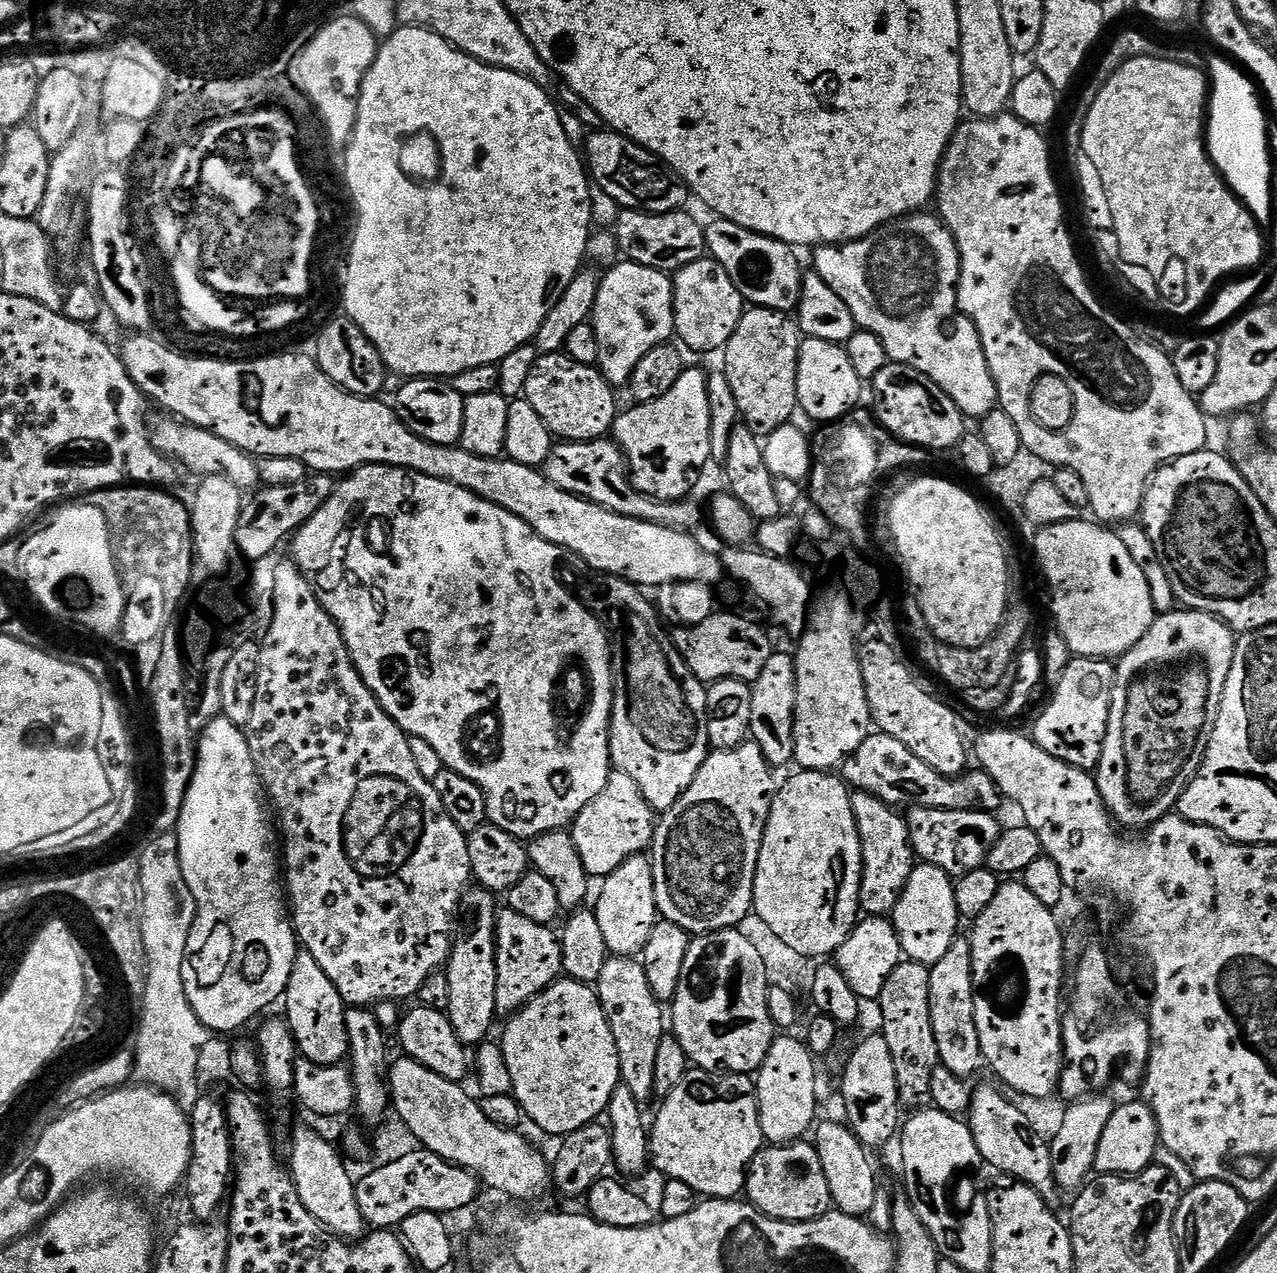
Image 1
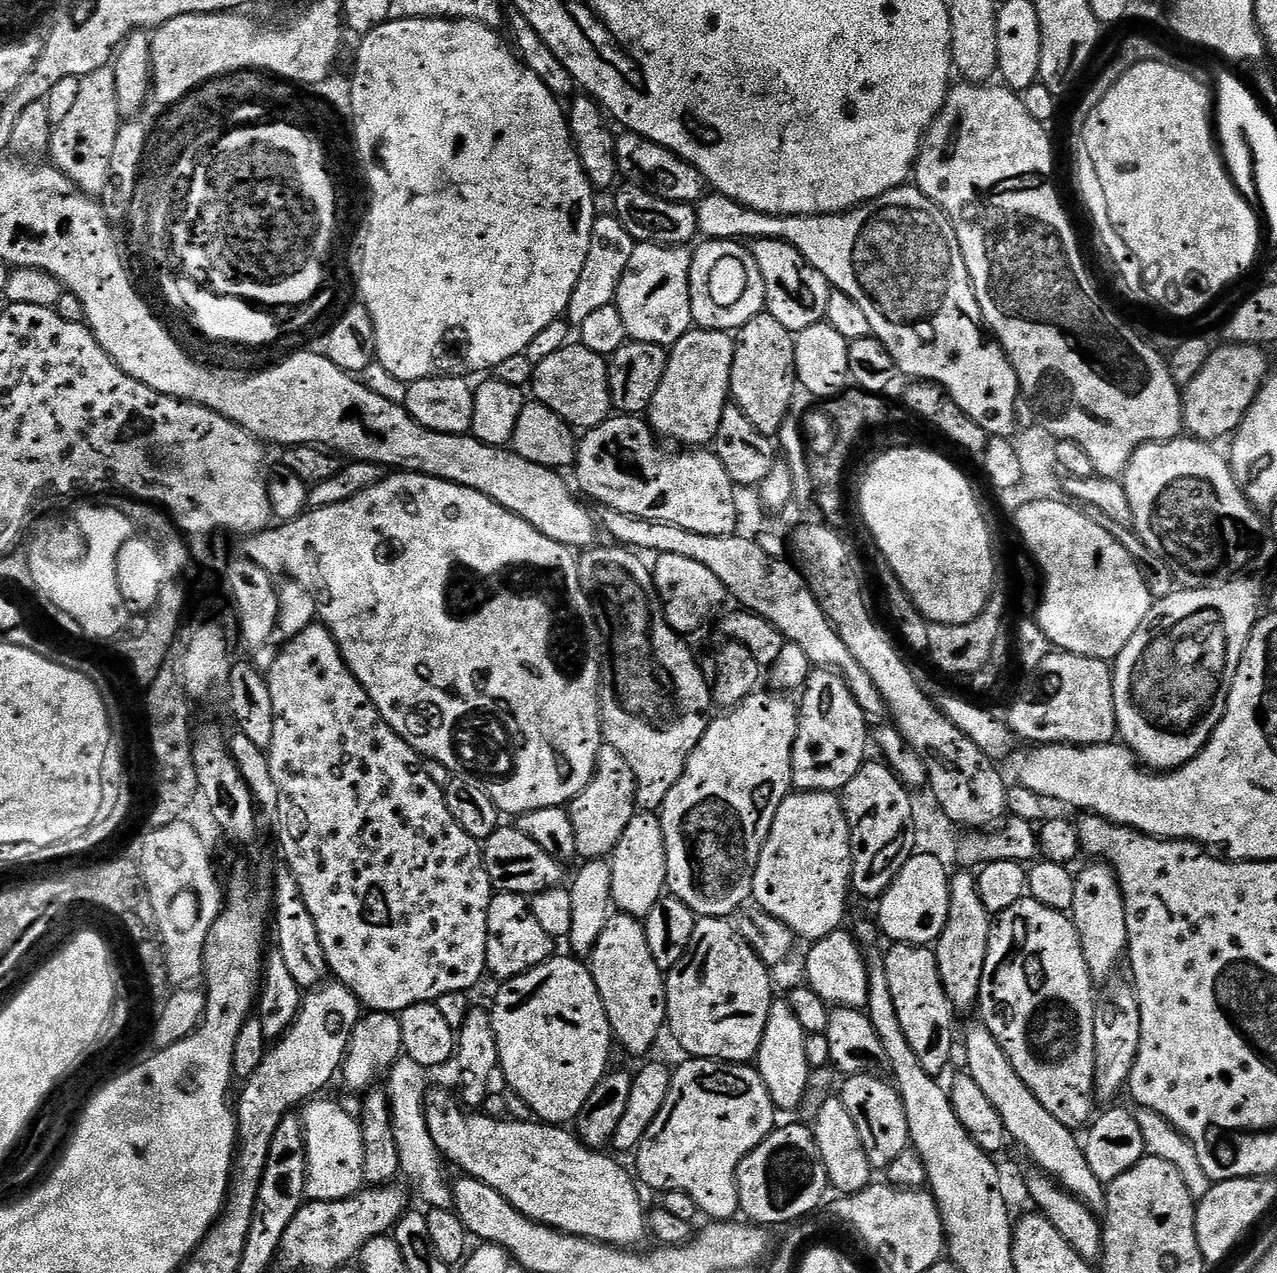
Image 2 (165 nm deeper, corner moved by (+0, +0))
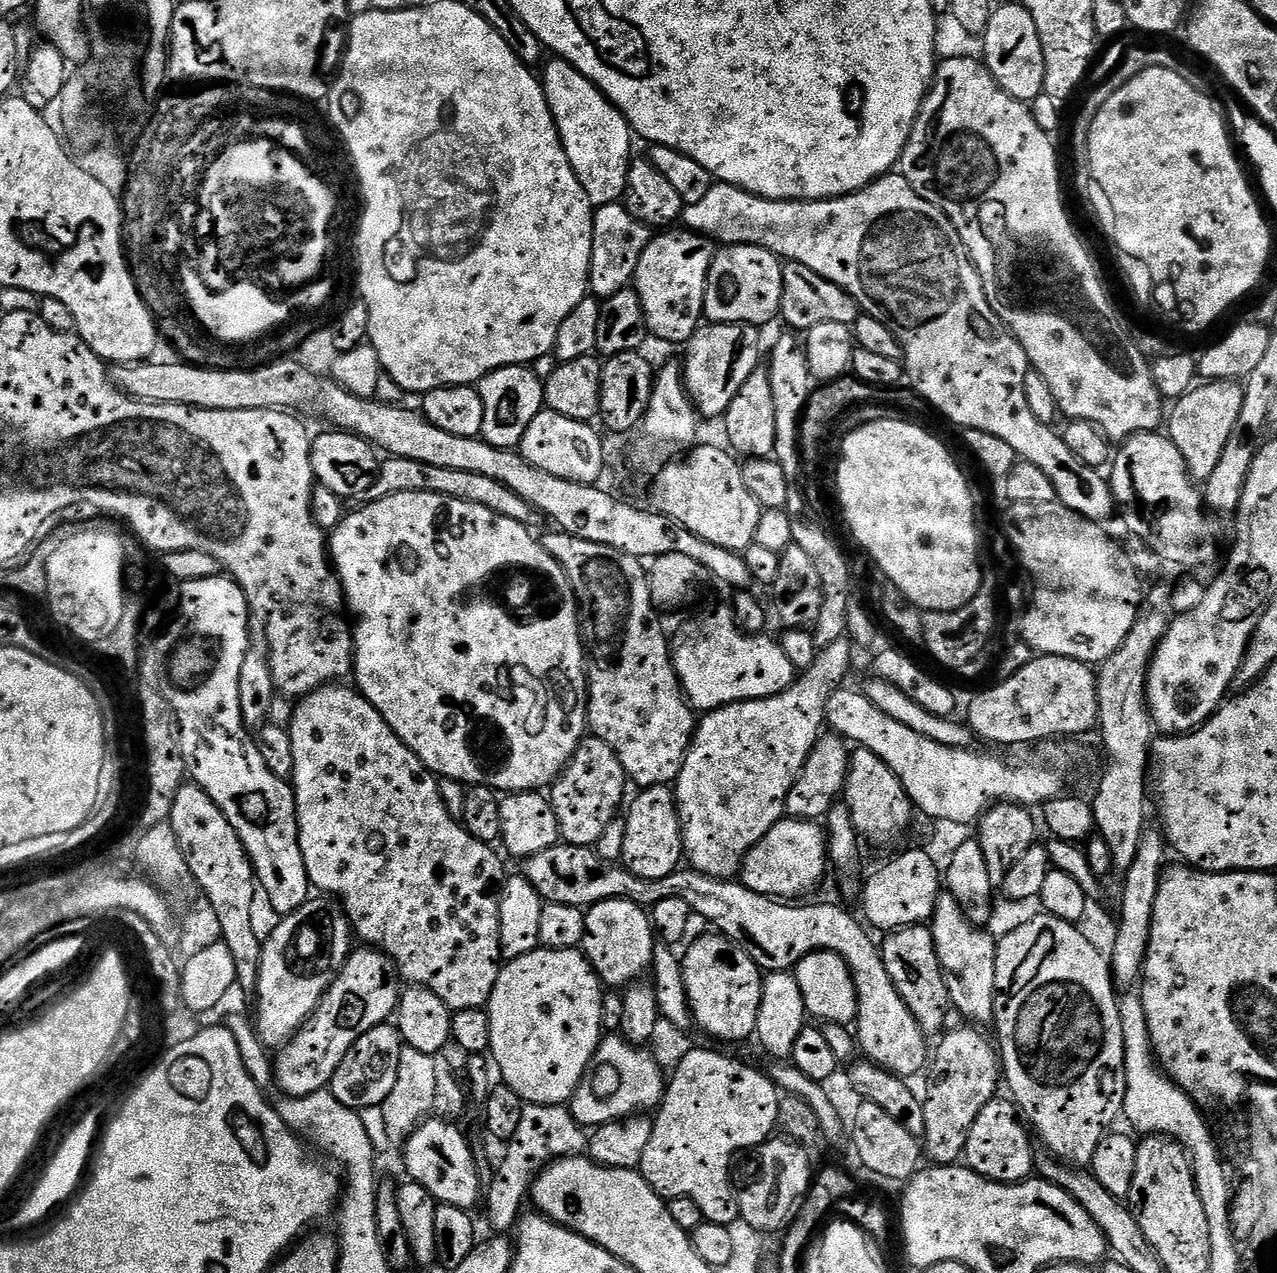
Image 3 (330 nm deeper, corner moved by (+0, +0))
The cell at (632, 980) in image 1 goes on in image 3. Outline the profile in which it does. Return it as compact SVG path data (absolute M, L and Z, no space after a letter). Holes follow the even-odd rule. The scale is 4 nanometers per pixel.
M628 899L600 900L587 909L585 916L582 951L605 987L627 987L651 969L656 945L655 928L649 913L640 904Z

